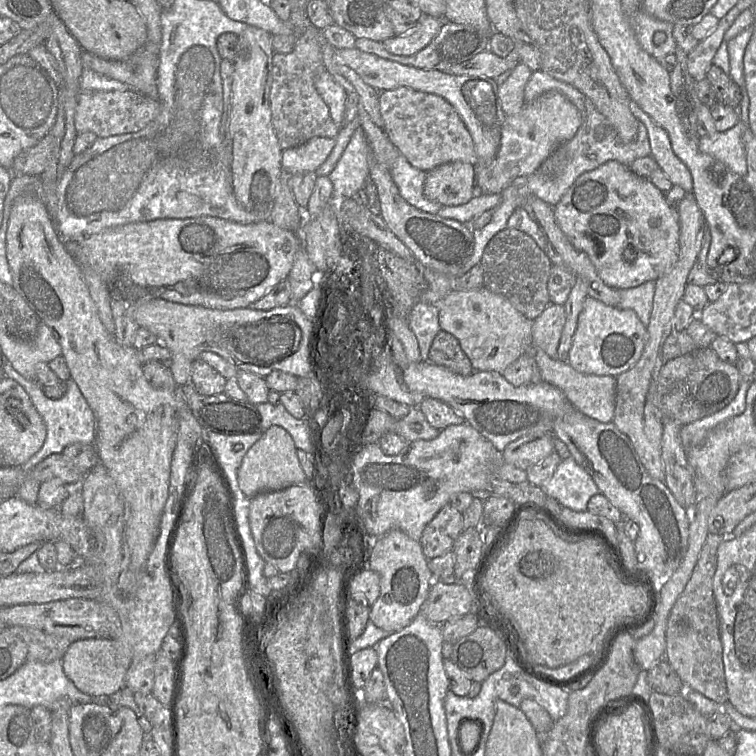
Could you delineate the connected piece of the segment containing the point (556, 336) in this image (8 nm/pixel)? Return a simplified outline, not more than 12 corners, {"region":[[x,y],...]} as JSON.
{"region":[[549,304],[532,323],[532,347],[557,360],[564,305]]}

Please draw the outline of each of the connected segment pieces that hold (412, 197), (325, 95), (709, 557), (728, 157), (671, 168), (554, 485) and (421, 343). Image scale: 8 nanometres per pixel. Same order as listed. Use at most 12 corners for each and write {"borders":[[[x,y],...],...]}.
{"borders":[[[401,154],[389,171],[399,194],[423,212],[442,205],[424,195],[426,172]],[[326,69],[314,85],[328,106],[332,120],[341,127],[346,91]],[[709,533],[672,608],[665,659],[686,690],[728,702]],[[739,121],[725,132],[700,137],[699,150],[745,175]],[[632,100],[647,129],[651,156],[672,185],[692,193],[691,173],[674,154],[666,131]],[[572,457],[562,460],[542,487],[576,512],[600,493]],[[418,302],[407,322],[421,361],[440,331],[436,304]]]}

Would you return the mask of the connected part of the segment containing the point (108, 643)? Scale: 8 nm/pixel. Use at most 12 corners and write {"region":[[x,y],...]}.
{"region":[[82,639],[62,658],[84,694],[108,698],[125,687],[132,648]]}

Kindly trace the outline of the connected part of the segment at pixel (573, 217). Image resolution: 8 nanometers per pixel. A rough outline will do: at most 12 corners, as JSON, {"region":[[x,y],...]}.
{"region":[[608,161],[553,207],[602,281],[629,289],[677,262],[678,209]]}

